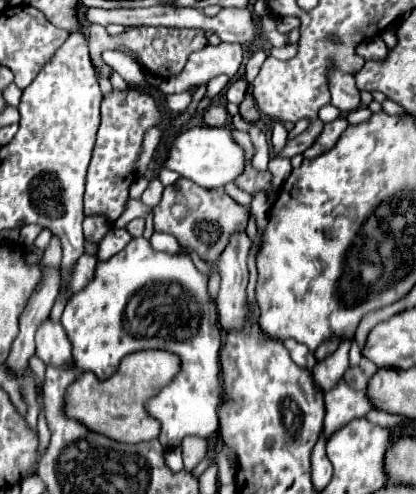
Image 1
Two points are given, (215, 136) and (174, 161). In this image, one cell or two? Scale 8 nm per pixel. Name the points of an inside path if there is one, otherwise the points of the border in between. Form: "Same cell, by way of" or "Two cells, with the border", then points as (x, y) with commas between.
Same cell, by way of (177, 166)

